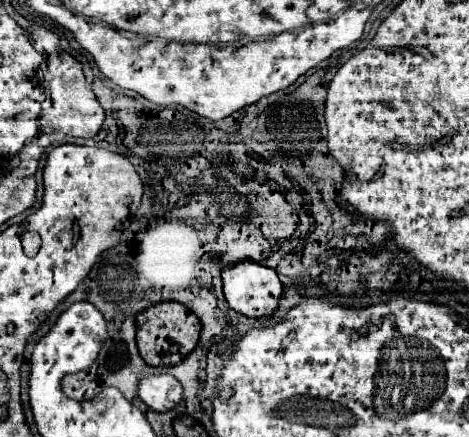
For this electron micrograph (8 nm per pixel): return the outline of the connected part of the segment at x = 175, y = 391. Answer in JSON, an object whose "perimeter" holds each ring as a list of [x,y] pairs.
{"perimeter":[[[163,373],[163,375],[149,375],[143,377],[137,385],[137,397],[153,411],[169,411],[175,409],[181,403],[183,397],[183,387],[181,383]]]}

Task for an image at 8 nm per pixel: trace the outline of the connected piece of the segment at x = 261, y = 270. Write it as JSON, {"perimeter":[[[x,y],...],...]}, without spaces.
{"perimeter":[[[241,261],[235,263],[227,269],[223,269],[223,295],[229,303],[229,307],[241,315],[247,317],[263,317],[269,315],[277,309],[281,293],[283,293],[283,285],[277,277],[277,273],[273,269],[267,269],[265,265],[259,265],[255,261]]]}

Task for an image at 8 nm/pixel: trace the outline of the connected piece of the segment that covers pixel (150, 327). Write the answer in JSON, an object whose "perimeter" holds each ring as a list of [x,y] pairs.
{"perimeter":[[[163,301],[161,305],[153,305],[151,309],[145,309],[141,315],[135,317],[135,325],[137,325],[135,341],[139,347],[139,355],[147,365],[153,367],[171,365],[173,357],[185,357],[197,345],[201,333],[201,323],[195,317],[195,313],[191,313],[185,305],[173,301],[171,303]]]}

